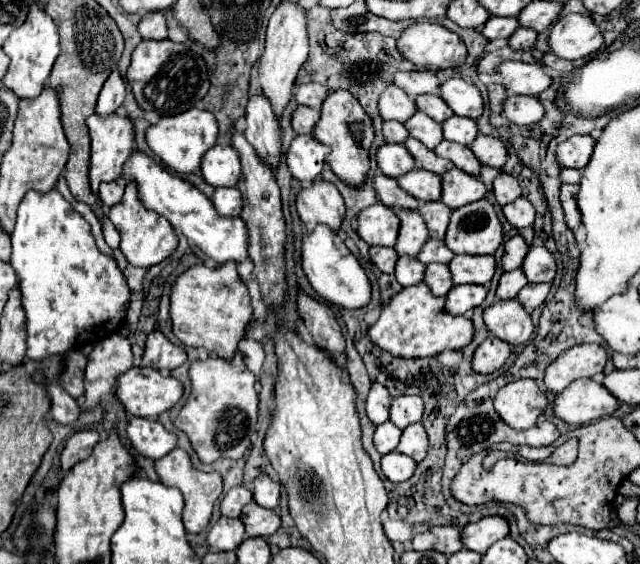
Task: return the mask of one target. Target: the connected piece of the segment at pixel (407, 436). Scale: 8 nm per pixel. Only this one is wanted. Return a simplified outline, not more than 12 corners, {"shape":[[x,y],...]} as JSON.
{"shape":[[423,425],[403,429],[397,451],[421,461],[427,455]]}

